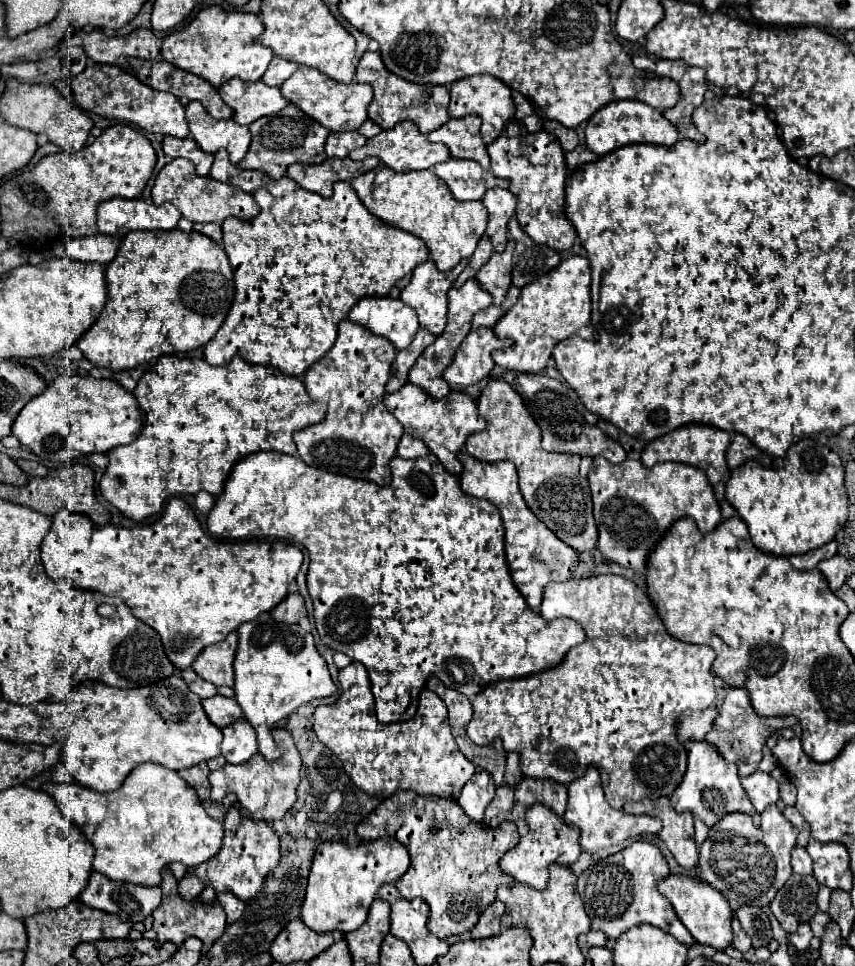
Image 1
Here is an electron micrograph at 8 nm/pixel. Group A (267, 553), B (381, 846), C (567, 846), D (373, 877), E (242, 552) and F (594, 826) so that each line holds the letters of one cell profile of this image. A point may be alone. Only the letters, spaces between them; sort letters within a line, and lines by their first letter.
A E
B D
C
F

